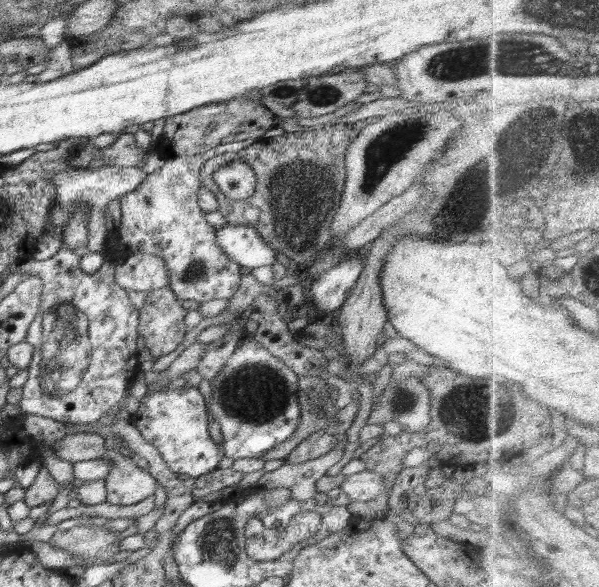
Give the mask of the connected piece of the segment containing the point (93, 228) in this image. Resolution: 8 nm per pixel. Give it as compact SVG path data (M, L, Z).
M107 166L95 169L84 169L83 167L69 167L66 171L52 173L50 183L56 187L57 197L51 206L51 228L47 228L36 243L37 249L32 255L33 258L41 261L53 257L62 247L63 228L69 220L69 215L75 208L75 203L87 202L91 205L90 221L87 225L87 247L89 251L104 253L109 245L110 231L105 225L105 206L113 199L119 199L122 195L135 190L144 181L141 170L135 168L119 168Z

